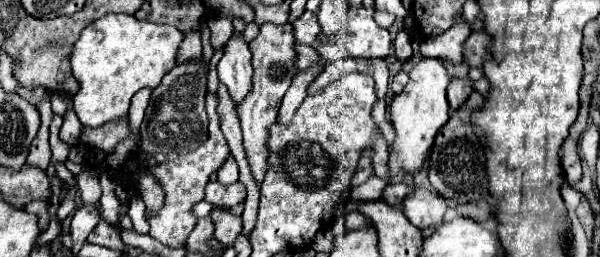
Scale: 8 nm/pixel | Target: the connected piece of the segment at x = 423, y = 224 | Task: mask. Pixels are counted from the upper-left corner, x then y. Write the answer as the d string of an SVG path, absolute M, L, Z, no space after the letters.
M416 187L404 199L404 215L418 229L440 225L444 221L446 211L448 211L448 203L440 195L422 187Z

